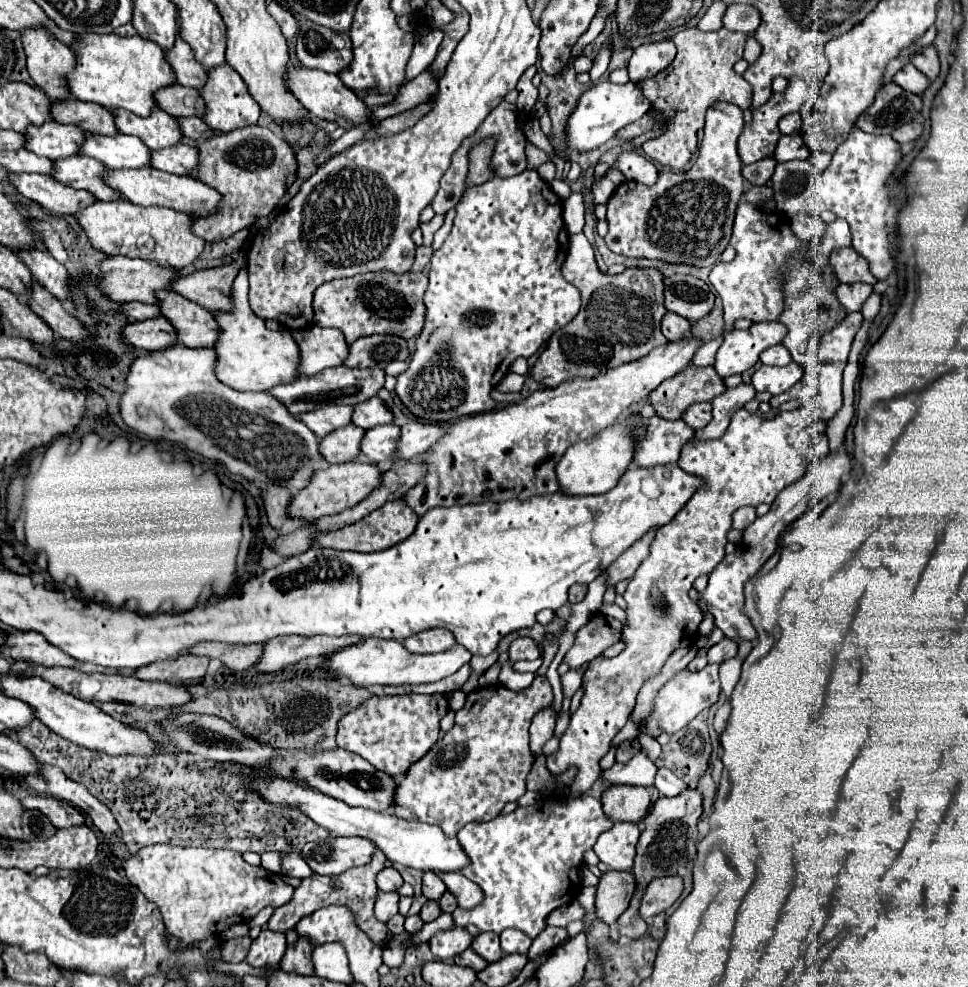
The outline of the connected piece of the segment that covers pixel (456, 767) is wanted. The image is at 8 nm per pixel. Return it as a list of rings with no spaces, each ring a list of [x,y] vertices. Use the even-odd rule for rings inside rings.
[[[536,676],[534,682],[518,692],[502,686],[486,686],[466,696],[466,704],[456,712],[456,724],[448,730],[422,760],[414,762],[402,780],[396,784],[392,814],[402,820],[420,820],[442,828],[444,836],[456,836],[468,822],[488,822],[500,814],[504,804],[516,802],[526,794],[526,778],[532,770],[532,754],[528,748],[528,726],[540,706],[552,702],[552,688],[546,676]]]

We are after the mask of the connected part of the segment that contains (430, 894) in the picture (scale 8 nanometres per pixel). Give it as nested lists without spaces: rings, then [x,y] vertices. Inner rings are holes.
[[[424,872],[422,878],[422,894],[428,900],[440,900],[440,896],[446,892],[446,884],[438,876],[438,872]]]

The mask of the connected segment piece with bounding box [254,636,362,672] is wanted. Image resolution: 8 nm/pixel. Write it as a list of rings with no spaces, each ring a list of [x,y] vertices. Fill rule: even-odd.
[[[278,636],[264,644],[264,656],[262,660],[258,660],[258,664],[254,664],[254,668],[258,672],[276,672],[282,670],[286,664],[296,664],[308,656],[326,656],[360,640],[360,636]]]

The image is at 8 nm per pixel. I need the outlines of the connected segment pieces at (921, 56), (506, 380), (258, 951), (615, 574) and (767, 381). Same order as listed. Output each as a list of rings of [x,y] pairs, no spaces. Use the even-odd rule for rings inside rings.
[[[926,46],[922,52],[914,54],[912,64],[914,64],[922,74],[926,74],[930,80],[936,80],[938,72],[940,72],[940,62],[938,62],[938,54],[936,54],[934,46]]]
[[[508,372],[502,379],[502,382],[498,384],[498,390],[500,392],[520,392],[526,381],[527,374],[517,375],[513,372]]]
[[[262,928],[260,936],[250,946],[246,962],[252,966],[268,966],[268,964],[278,966],[286,948],[288,948],[288,944],[286,944],[286,936],[282,932]]]
[[[654,528],[654,532],[646,532],[646,536],[642,536],[642,540],[636,540],[614,564],[610,564],[610,568],[608,568],[608,586],[618,584],[620,580],[634,576],[636,568],[640,566],[640,562],[650,552],[650,544],[654,540],[656,530],[658,528]]]
[[[790,362],[788,366],[762,366],[752,376],[752,386],[762,392],[768,390],[772,396],[782,394],[790,390],[800,378],[804,376],[804,370],[800,364]]]

